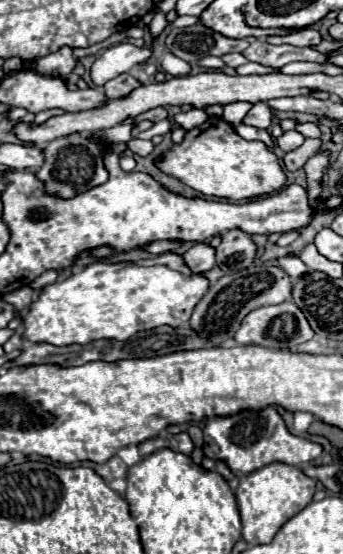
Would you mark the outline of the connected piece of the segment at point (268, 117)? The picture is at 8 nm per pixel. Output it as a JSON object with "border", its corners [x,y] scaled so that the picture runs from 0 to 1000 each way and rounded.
{"border":[[[743,186],[738,197],[714,208],[708,222],[732,226],[732,229],[755,229],[755,233],[778,233],[796,218],[796,204],[773,186]]]}

